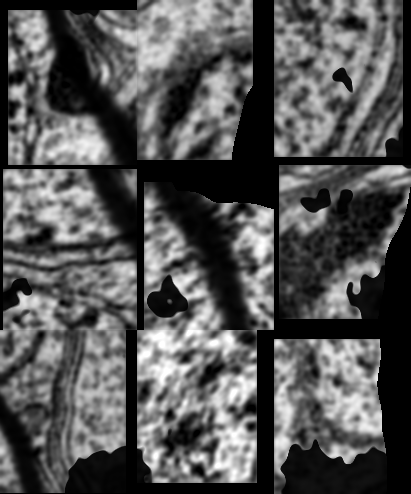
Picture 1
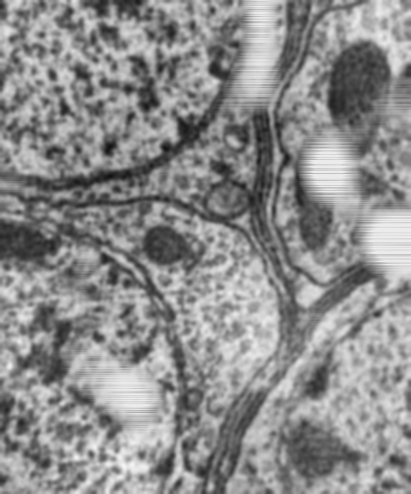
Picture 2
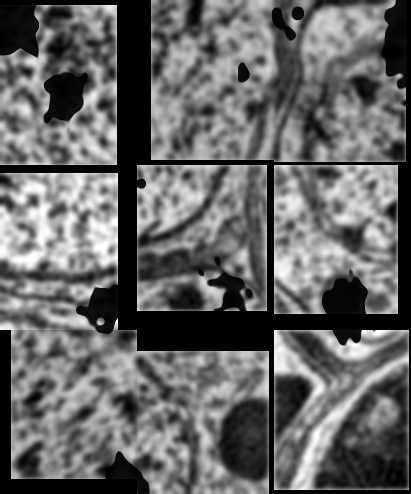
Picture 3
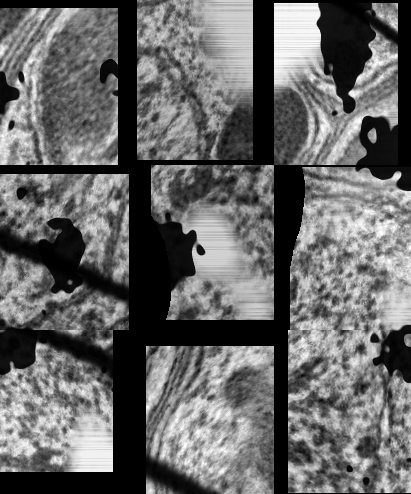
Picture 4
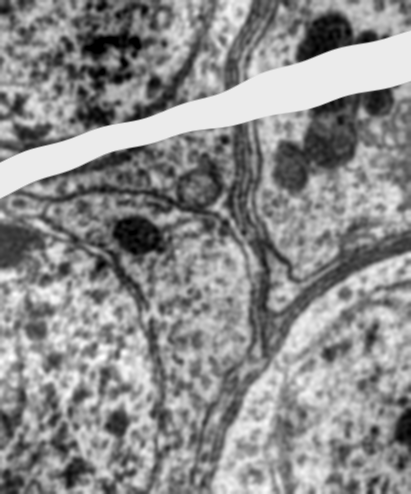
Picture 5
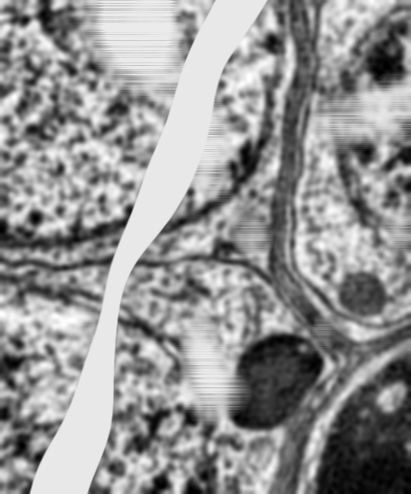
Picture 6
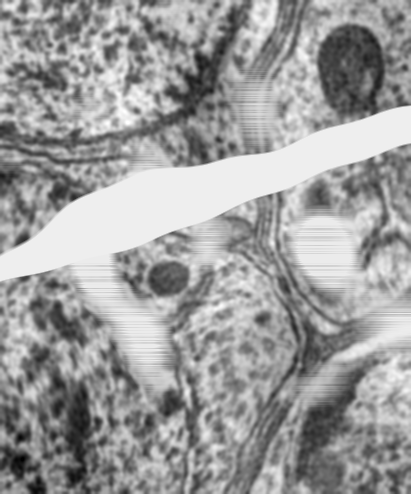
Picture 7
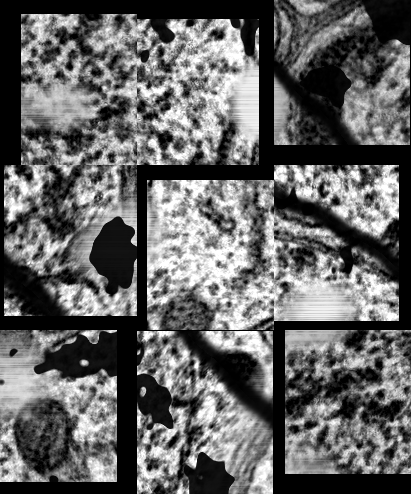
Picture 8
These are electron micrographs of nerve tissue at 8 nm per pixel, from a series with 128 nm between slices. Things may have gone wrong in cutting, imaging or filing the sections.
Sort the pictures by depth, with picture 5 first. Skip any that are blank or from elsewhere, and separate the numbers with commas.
5, 2, 7, 8, 4, 1, 6, 3

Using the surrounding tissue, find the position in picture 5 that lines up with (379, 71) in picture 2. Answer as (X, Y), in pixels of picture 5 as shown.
(348, 28)

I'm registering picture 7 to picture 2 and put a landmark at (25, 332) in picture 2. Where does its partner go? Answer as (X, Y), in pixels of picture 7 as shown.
(23, 327)

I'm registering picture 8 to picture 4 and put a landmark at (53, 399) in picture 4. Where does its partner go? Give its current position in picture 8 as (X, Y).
(299, 181)

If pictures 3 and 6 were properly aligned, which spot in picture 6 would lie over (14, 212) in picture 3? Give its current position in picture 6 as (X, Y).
(2, 174)

